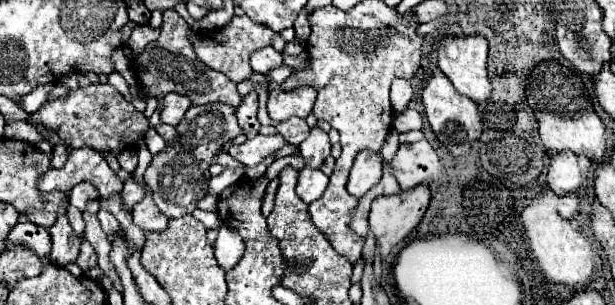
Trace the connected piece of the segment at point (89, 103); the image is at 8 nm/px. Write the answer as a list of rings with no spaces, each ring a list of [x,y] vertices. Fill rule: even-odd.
[[[90,85],[84,89],[72,89],[66,97],[46,101],[36,113],[30,113],[28,123],[44,125],[48,131],[56,133],[66,145],[80,149],[90,147],[98,153],[120,155],[126,147],[136,149],[138,139],[144,139],[150,129],[148,119],[130,101],[126,101],[112,85]]]

